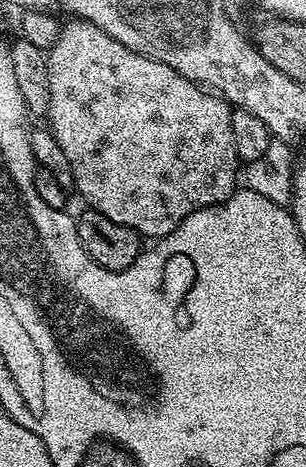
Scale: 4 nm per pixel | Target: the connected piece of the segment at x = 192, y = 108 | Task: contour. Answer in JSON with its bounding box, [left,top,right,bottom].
[48,21,240,237]

